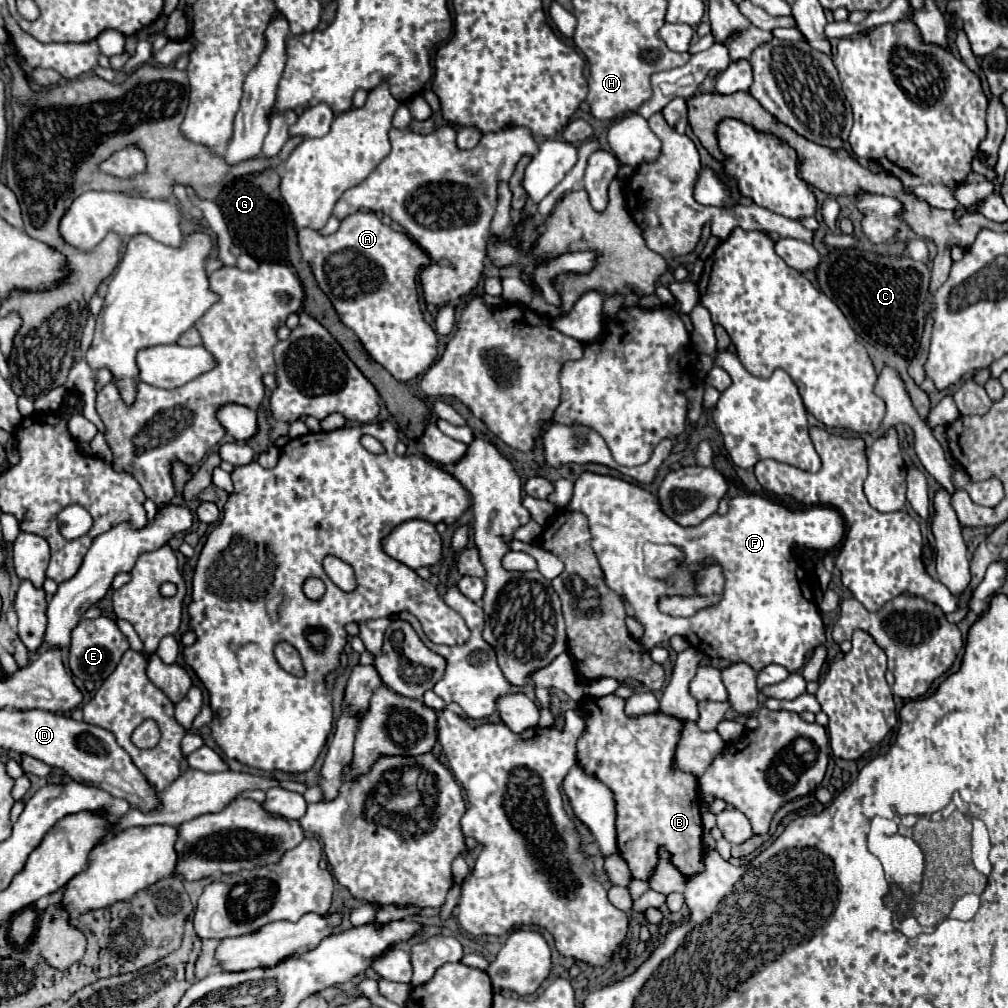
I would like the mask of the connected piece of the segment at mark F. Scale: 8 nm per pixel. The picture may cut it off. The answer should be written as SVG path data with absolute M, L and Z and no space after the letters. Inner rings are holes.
M582 473L576 483L574 483L574 495L564 505L566 511L578 511L584 513L590 521L590 531L592 531L592 549L596 557L600 559L600 567L604 571L606 585L616 591L618 595L626 597L626 601L634 607L636 619L644 625L644 643L646 649L652 649L664 641L670 641L674 635L682 635L688 639L688 643L710 655L710 657L722 657L732 663L744 661L752 665L756 671L764 669L766 665L782 665L790 673L800 671L808 653L816 645L822 645L826 641L824 637L824 623L822 615L818 613L818 607L814 603L814 597L810 593L810 583L806 579L806 573L800 565L794 565L792 561L792 547L802 545L806 549L816 549L816 551L830 551L834 549L842 537L844 537L844 521L840 513L832 507L808 507L808 511L790 511L782 505L776 505L760 495L744 495L744 497L734 497L730 501L730 509L726 515L710 515L696 527L684 527L670 519L662 507L660 501L646 489L638 487L636 483L628 483L618 477L610 475L598 475L598 473ZM644 543L670 543L676 545L684 551L684 565L692 567L680 567L680 573L674 573L670 579L652 579L644 571L644 553L642 547ZM712 555L724 569L726 573L726 587L724 587L724 597L718 605L702 609L694 617L682 619L682 617L670 617L666 613L658 611L658 597L660 595L682 595L688 593L690 589L690 575L684 575L682 569L692 571L698 561L704 557Z

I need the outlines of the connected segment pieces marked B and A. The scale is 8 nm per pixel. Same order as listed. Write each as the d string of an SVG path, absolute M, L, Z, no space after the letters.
M610 693L606 697L594 699L584 697L582 705L574 711L584 719L586 729L576 743L578 765L592 777L600 779L612 793L616 801L616 833L618 833L618 853L628 863L632 879L648 881L658 865L660 849L666 849L672 865L684 875L692 877L704 871L704 841L702 841L702 817L698 805L698 777L674 767L674 753L680 741L684 723L678 717L664 713L646 713L638 717L628 717L624 713L626 699Z
M358 211L344 217L340 229L332 235L320 235L314 229L298 229L298 245L302 251L302 259L312 267L320 289L332 301L340 321L358 335L364 349L370 353L374 361L386 367L398 381L414 379L416 375L430 369L438 355L438 337L436 331L424 321L418 303L416 283L418 271L430 263L430 257L406 233L392 231L370 211Z

